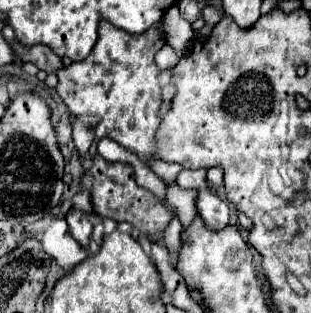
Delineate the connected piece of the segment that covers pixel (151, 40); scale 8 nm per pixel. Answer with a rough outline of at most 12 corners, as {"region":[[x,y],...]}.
{"region":[[162,19],[140,35],[100,21],[82,63],[56,71],[96,141],[156,157]]}

